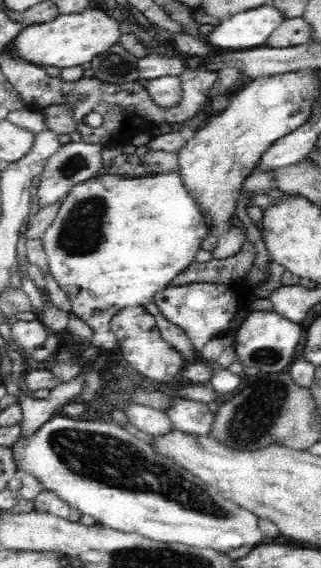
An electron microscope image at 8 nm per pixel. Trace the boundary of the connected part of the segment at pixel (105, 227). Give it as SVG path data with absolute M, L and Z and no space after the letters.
M179 171L149 172L147 176L119 176L113 174L98 175L75 184L61 200L55 220L46 228L41 236L49 259L48 269L58 286L68 294L72 304L70 314L84 320L94 334L89 342L102 350L113 350L116 346L115 335L111 332L111 318L121 308L128 305L142 305L156 318L156 325L163 340L169 341L189 362L202 361L215 368L211 378L211 386L220 394L235 392L241 382L239 374L232 374L221 368L216 360L207 360L196 354L184 330L169 322L155 304L154 296L169 286L173 278L195 262L201 242L213 227L211 217L203 211L197 199L191 195L191 189L185 187L185 179Z

